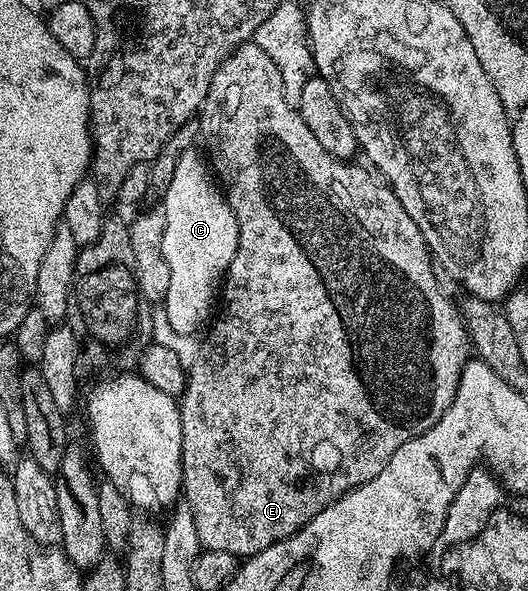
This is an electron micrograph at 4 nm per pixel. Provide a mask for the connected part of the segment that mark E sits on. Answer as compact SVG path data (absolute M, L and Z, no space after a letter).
M248 42L242 44L236 52L231 52L226 56L219 64L219 69L213 74L211 89L205 98L197 119L200 124L202 143L207 143L207 148L211 151L211 156L209 155L210 167L213 169L218 183L225 189L227 203L231 205L233 214L237 218L239 245L237 246L237 254L233 254L233 262L229 262L227 274L221 281L219 317L217 317L217 312L217 315L214 317L214 320L216 319L215 325L213 325L214 320L210 325L210 328L212 327L211 333L204 338L203 345L200 346L199 353L195 356L195 361L192 364L190 361L187 386L184 388L182 397L179 400L181 438L183 439L181 442L181 450L183 451L183 490L181 496L188 506L191 507L193 522L197 524L197 538L204 549L226 550L228 554L246 558L248 556L256 556L261 550L265 550L269 546L289 538L294 532L301 530L313 518L317 518L317 514L321 514L321 510L325 510L325 506L329 506L335 500L340 500L352 488L360 488L365 482L377 478L377 474L381 474L381 470L385 470L389 458L393 458L393 454L397 454L397 450L401 450L401 446L405 446L405 442L409 442L415 436L425 434L425 430L432 428L443 417L445 410L449 410L449 406L453 402L457 386L459 385L459 378L469 359L469 341L467 328L463 324L460 309L456 307L453 301L442 295L437 287L437 279L434 278L433 270L431 269L433 257L425 242L425 238L421 234L421 230L417 226L417 222L413 222L413 218L409 218L409 214L405 210L405 206L401 206L397 194L374 171L368 170L366 167L364 167L365 169L358 168L355 162L333 158L333 154L325 154L325 149L317 143L317 138L313 138L313 133L309 131L309 126L305 126L305 122L300 118L298 111L285 100L281 71L273 64L272 58L269 58L267 53L261 50L261 46L254 42Z

